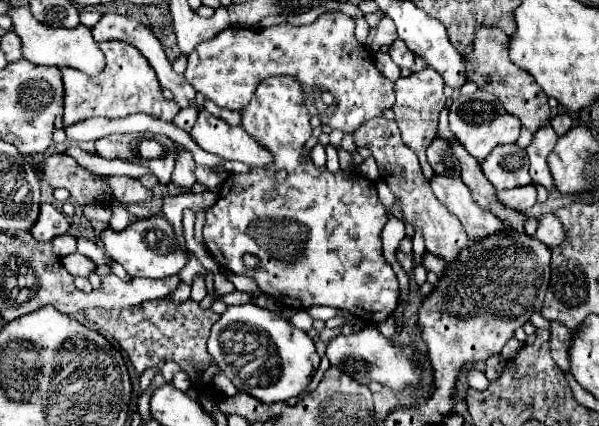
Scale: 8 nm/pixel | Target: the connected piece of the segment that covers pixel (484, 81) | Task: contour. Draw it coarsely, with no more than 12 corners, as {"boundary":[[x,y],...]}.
{"boundary":[[480,27],[466,57],[468,81],[528,121],[550,125],[536,79],[510,61],[510,37]]}

